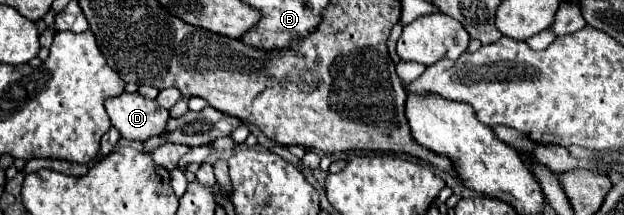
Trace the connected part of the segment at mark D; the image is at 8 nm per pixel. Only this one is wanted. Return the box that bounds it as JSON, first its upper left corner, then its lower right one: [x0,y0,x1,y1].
[105,92,169,144]

